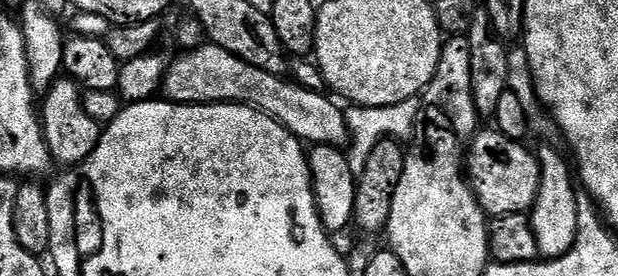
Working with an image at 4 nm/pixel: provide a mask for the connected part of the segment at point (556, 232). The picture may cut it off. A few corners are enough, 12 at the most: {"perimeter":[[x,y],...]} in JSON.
{"perimeter":[[536,151],[539,186],[529,215],[540,257],[563,257],[579,233],[570,163]]}

